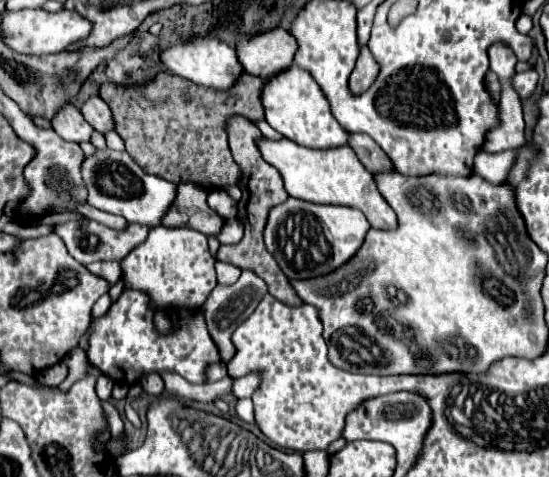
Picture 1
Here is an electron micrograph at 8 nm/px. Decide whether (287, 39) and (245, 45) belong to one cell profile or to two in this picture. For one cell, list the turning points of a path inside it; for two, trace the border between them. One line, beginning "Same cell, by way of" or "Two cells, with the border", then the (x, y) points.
Same cell, by way of (268, 56)

